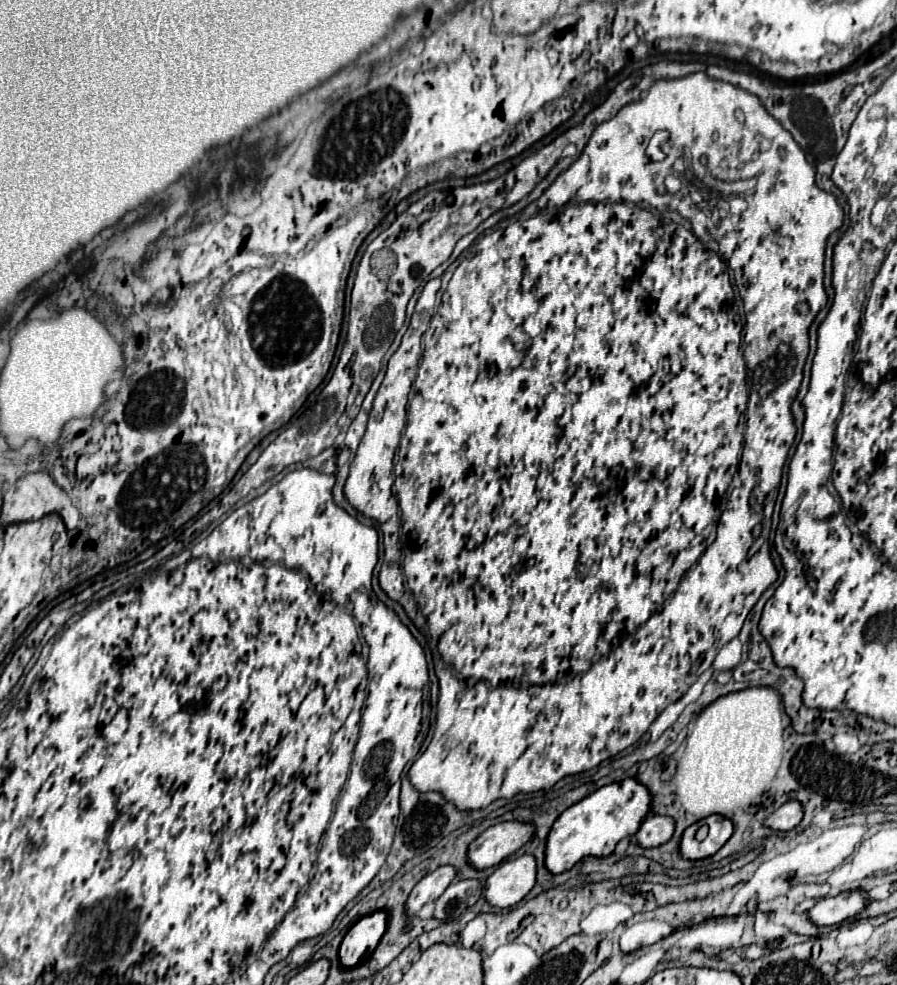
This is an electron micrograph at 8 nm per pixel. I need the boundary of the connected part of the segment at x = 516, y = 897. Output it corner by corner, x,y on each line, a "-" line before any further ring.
533,855
503,861
483,885
485,901
501,909
517,905
535,885
535,873
537,869

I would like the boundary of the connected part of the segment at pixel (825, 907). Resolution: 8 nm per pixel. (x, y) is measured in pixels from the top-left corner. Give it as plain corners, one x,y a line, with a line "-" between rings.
847,891
837,897
821,899
811,911
809,917
815,925
835,925
849,917
859,915
869,905
869,897
865,891

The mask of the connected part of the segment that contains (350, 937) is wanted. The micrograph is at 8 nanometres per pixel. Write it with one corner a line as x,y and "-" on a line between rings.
377,911
373,915
361,917
343,937
339,945
339,963
341,967
355,967
369,959
375,951
381,935
387,929
387,913

